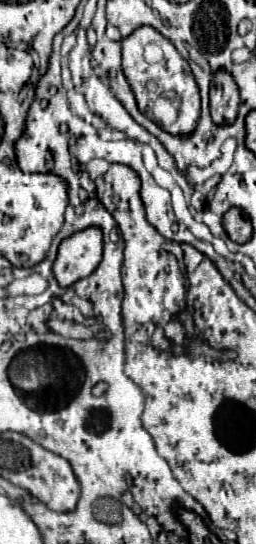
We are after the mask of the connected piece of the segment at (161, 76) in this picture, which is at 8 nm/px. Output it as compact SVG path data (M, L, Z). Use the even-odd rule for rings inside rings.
M139 26L127 38L123 38L121 46L123 46L123 72L125 72L125 76L131 84L131 90L137 98L137 104L139 104L141 112L153 120L153 102L159 100L161 96L173 94L179 100L177 120L173 124L165 126L165 130L171 132L171 134L189 134L195 128L197 118L199 118L199 88L197 88L197 82L195 82L193 72L189 68L189 62L177 52L173 42L167 36L163 36L159 30L155 30L153 26ZM151 42L159 44L161 50L163 50L163 60L161 62L155 62L155 64L145 62L143 50Z

